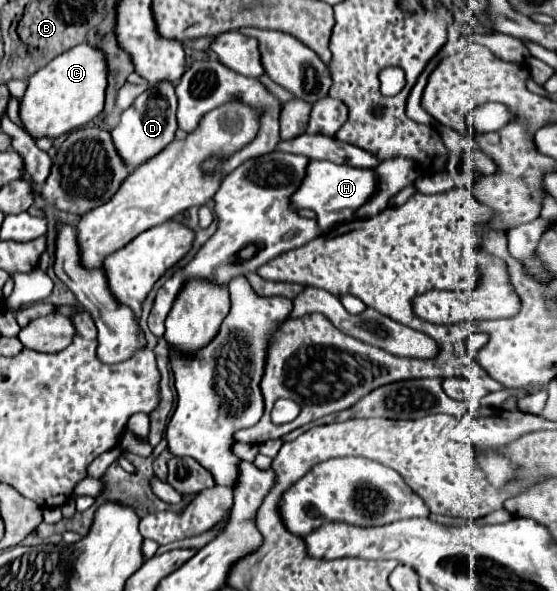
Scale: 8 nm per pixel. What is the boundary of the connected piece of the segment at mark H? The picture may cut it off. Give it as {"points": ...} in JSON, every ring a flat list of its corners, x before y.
{"points":[[311,162,307,166,307,176,297,194,291,198,291,202,297,208,311,208,317,212,319,230,329,230,341,222,349,222,353,214,371,200,371,196,377,192,379,178,375,170,363,170,363,168,349,168,349,166,337,166,333,162]]}

